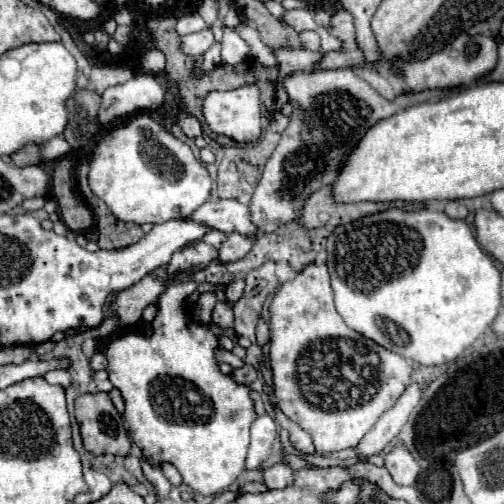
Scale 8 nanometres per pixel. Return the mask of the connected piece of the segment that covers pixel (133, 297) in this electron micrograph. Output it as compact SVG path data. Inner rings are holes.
M158 268L152 274L144 276L134 286L126 288L116 296L116 312L122 324L136 324L142 316L142 310L148 304L154 304L162 294L162 284L168 280L166 268Z

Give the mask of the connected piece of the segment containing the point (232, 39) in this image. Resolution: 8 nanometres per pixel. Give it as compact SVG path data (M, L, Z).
M230 28L222 36L222 64L240 64L248 58L248 44Z

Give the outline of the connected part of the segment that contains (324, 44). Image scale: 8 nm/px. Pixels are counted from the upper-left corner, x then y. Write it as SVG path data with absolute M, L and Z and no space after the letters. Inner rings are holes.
M318 27L318 34L321 38L321 52L340 49L341 42L331 35L326 27Z

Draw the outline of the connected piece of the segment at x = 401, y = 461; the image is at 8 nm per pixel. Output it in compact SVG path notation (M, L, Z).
M394 446L388 454L386 454L386 470L390 472L392 480L400 486L414 486L420 466L418 462L412 458L412 454L404 448L404 446Z

